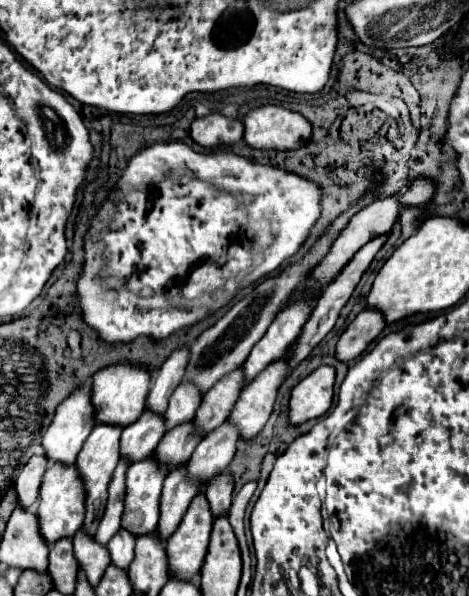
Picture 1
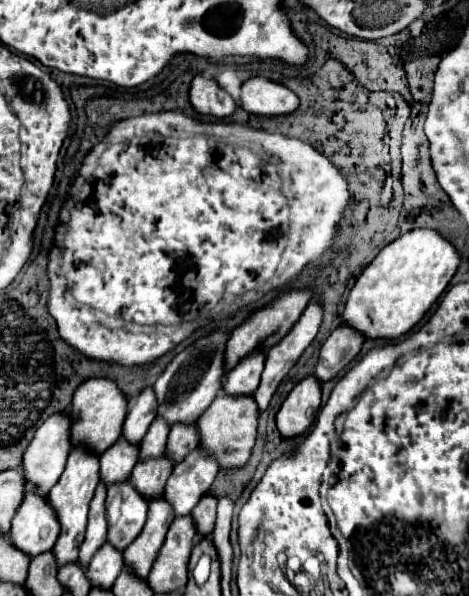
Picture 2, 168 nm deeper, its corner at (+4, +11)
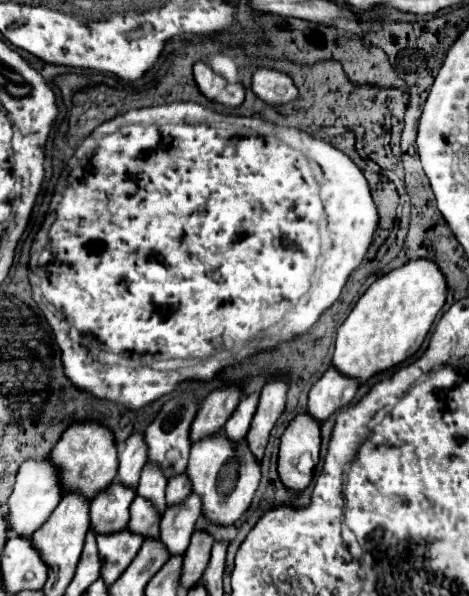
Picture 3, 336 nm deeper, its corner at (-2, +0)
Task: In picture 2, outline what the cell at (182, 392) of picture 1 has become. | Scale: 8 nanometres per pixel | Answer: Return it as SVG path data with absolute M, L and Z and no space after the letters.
M156 419L142 445L140 445L140 453L138 453L138 461L146 461L146 459L156 459L156 457L162 457L164 455L164 449L166 449L166 439L168 439L168 431L170 427L166 425L166 421L162 419Z

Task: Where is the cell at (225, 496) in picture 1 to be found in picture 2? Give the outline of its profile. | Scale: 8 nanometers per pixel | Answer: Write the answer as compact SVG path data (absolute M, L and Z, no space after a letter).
M204 495L200 499L200 503L192 509L192 519L194 519L194 525L196 525L196 531L200 537L206 537L212 533L214 529L214 521L216 521L216 499L210 497L210 495Z

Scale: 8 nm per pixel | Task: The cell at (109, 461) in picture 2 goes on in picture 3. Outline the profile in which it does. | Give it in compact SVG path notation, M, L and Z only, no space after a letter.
M114 480L110 488L102 490L90 504L90 520L92 528L98 534L116 532L128 526L128 508L136 498L136 490Z

